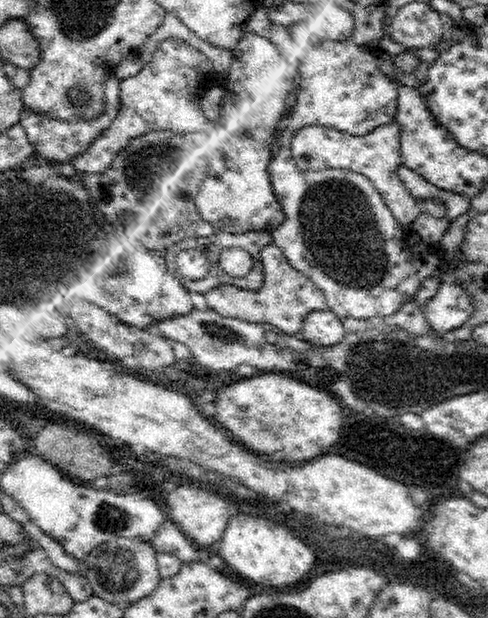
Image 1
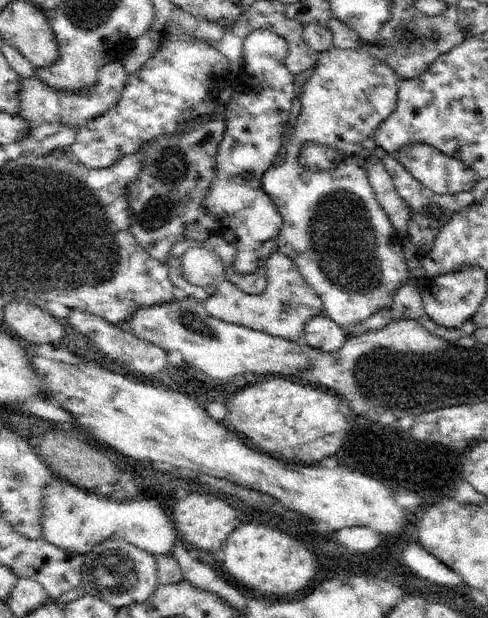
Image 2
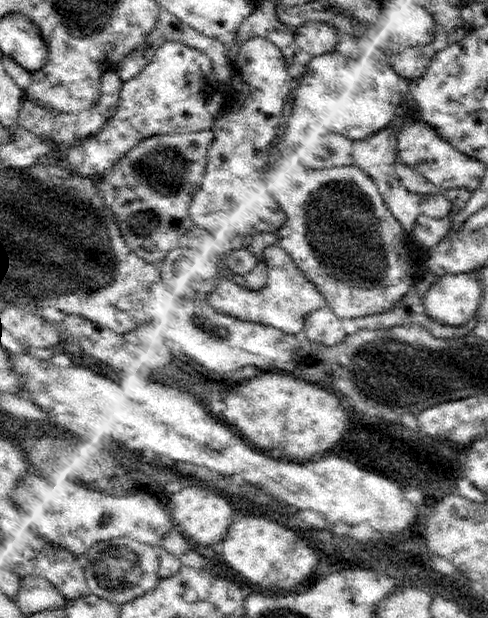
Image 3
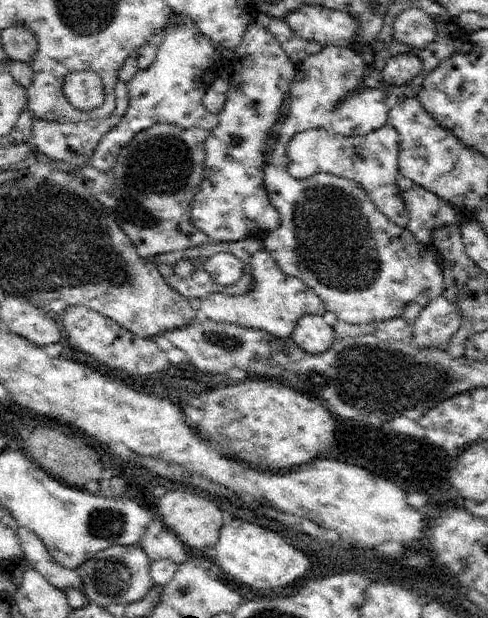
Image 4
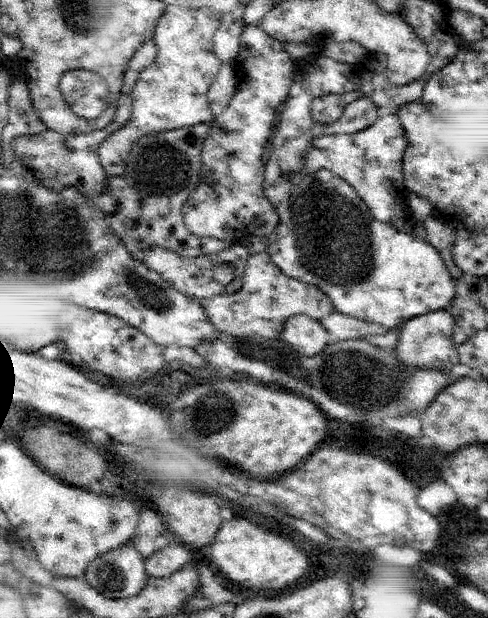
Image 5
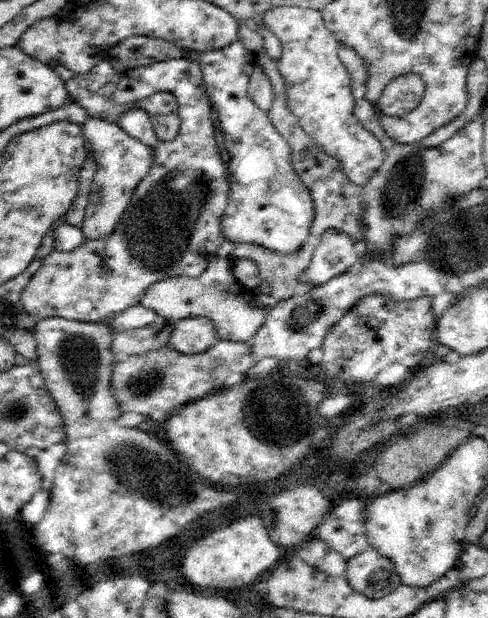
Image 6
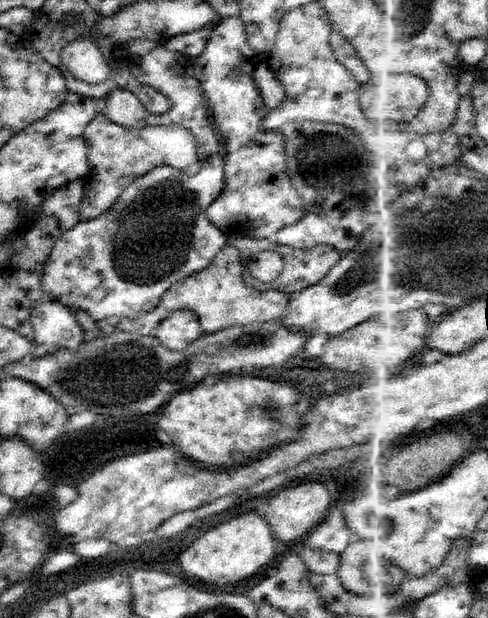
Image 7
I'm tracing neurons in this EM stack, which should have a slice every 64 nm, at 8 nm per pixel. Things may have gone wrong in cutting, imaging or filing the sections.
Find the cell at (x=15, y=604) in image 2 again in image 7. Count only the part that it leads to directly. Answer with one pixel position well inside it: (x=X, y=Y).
(x=445, y=610)

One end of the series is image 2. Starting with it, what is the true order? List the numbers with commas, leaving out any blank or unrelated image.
2, 3, 1, 4, 7, 5, 6

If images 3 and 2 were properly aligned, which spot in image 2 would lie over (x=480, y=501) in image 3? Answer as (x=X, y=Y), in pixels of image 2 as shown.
(x=476, y=507)

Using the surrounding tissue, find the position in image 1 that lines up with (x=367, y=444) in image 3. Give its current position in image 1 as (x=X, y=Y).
(x=368, y=445)

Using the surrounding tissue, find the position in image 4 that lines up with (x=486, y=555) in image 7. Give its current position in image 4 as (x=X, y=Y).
(x=1, y=550)

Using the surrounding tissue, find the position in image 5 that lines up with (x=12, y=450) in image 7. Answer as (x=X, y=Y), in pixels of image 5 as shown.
(x=475, y=455)

